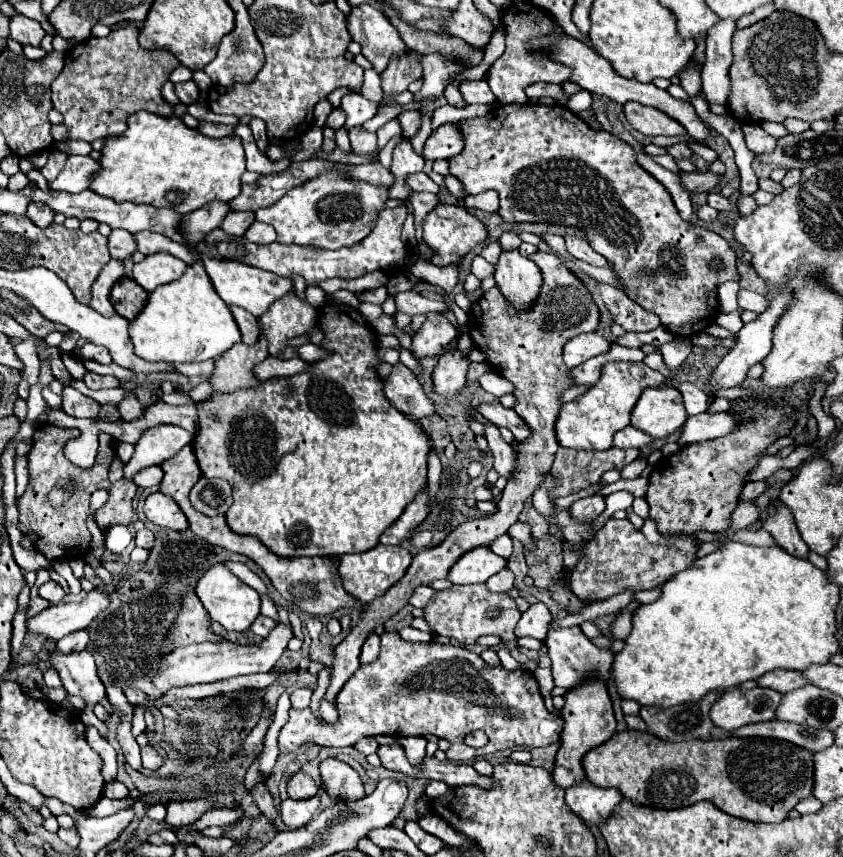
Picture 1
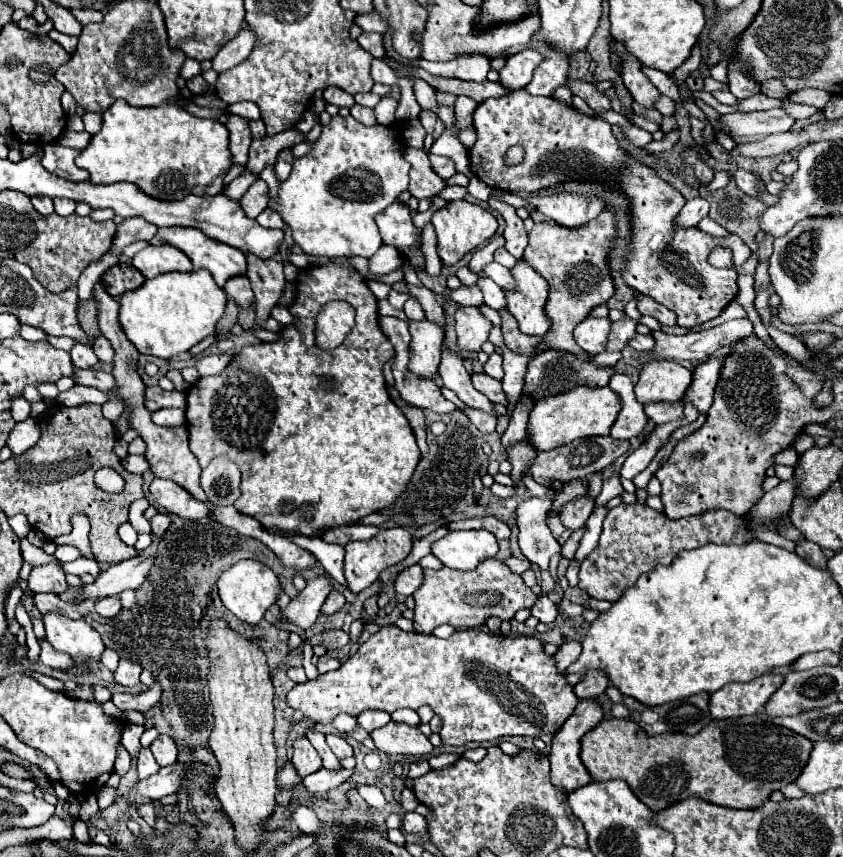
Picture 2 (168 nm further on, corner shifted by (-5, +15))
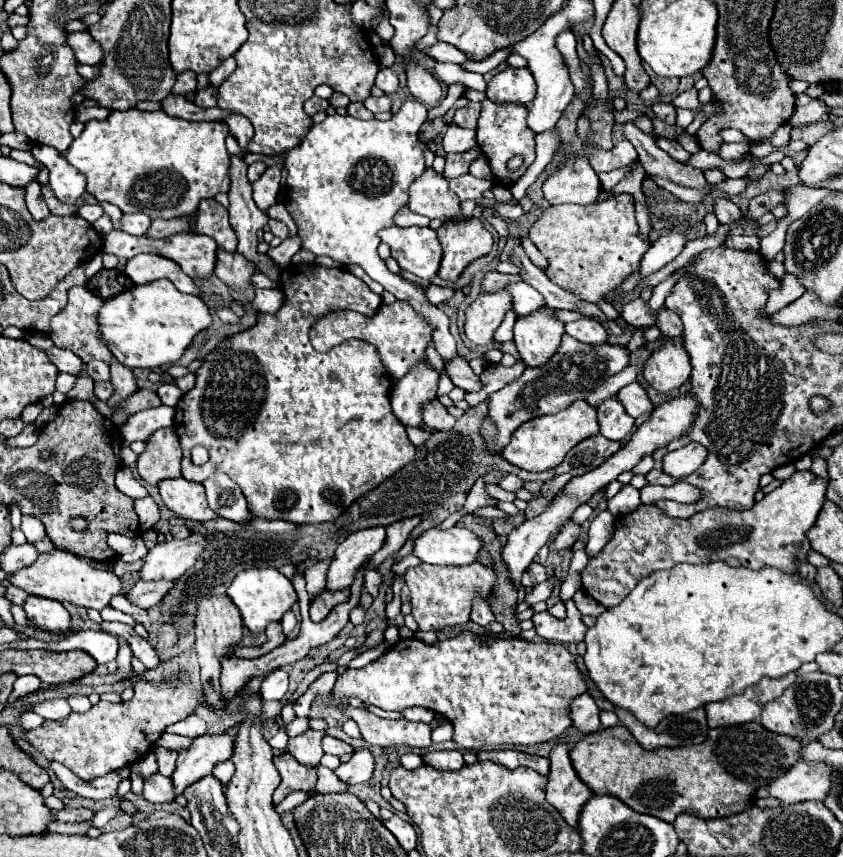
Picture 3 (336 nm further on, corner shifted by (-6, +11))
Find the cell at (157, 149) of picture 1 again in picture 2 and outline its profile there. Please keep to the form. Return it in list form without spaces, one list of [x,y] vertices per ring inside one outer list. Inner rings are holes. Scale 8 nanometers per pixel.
[[[119,99],[103,113],[101,131],[77,155],[75,165],[87,169],[95,185],[127,181],[161,201],[183,199],[185,187],[193,195],[217,195],[231,167],[229,131],[217,119],[199,119],[175,103],[133,107]]]

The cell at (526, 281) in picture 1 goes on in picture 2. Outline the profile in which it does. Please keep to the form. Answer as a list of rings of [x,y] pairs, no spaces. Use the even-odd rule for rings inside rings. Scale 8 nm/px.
[[[521,259],[511,269],[511,273],[519,289],[515,289],[515,293],[507,293],[507,309],[517,319],[521,333],[543,337],[551,327],[545,313],[549,285]]]

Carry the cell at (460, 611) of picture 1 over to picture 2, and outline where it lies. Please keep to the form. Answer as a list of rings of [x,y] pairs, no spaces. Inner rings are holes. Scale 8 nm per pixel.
[[[499,559],[483,561],[473,571],[457,571],[449,567],[441,567],[437,571],[423,569],[423,583],[413,593],[413,599],[413,625],[419,633],[425,635],[433,633],[433,629],[443,623],[449,623],[455,629],[475,629],[481,627],[493,615],[503,621],[509,621],[519,609],[531,609],[537,601],[537,597],[533,597],[533,591],[525,587],[523,579]]]

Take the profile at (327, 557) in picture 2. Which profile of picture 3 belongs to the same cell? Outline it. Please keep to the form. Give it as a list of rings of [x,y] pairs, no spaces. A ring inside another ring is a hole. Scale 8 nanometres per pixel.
[[[178,477],[178,479],[160,481],[158,489],[160,489],[160,497],[162,497],[164,505],[176,517],[200,521],[200,523],[218,519],[216,513],[212,513],[212,509],[206,503],[202,483],[186,481],[184,477]]]

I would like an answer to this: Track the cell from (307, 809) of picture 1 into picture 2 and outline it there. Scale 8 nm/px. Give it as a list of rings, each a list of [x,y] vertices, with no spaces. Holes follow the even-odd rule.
[[[321,767],[319,771],[315,771],[307,779],[303,779],[303,785],[307,787],[309,793],[327,793],[327,791],[339,787],[341,783],[345,783],[353,773],[355,773],[355,769],[345,769],[345,767],[325,769],[325,767]]]

